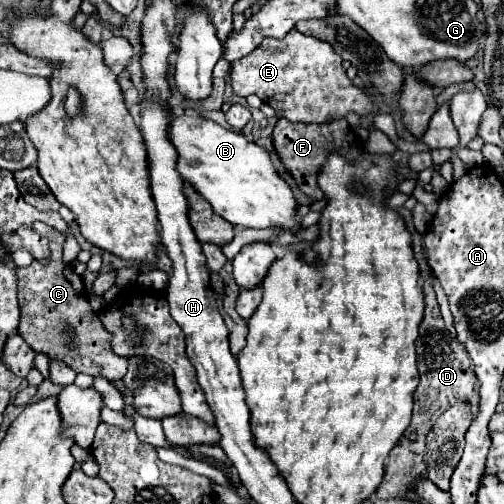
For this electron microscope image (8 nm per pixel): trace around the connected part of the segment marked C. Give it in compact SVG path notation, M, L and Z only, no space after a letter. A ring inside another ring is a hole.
M37 223L33 225L33 229L49 239L51 257L49 261L33 261L29 267L17 269L21 309L19 335L35 353L45 353L49 359L63 361L77 373L105 377L109 383L117 385L117 391L123 395L125 403L133 405L133 393L123 385L123 377L127 373L127 359L117 357L113 353L109 345L109 333L105 333L103 325L93 315L93 309L87 301L83 279L61 261L61 247L65 237L53 227L47 227L45 223Z

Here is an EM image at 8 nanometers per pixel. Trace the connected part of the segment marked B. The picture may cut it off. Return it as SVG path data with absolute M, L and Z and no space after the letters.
M185 113L173 115L169 133L179 153L177 169L181 177L189 181L225 221L251 229L289 229L293 233L301 229L301 221L297 219L299 203L291 187L275 171L263 147L249 143L237 131Z

